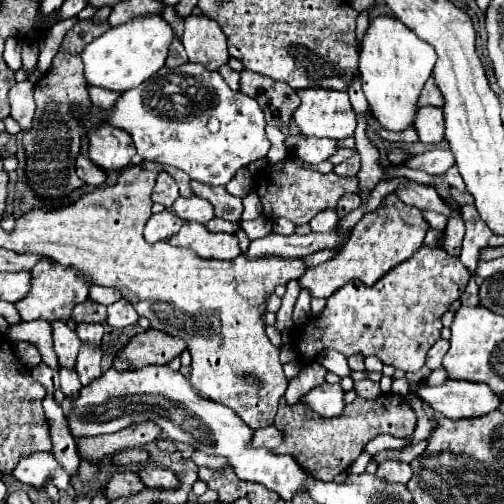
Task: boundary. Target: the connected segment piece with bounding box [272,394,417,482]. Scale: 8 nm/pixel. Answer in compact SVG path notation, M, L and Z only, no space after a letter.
M383 394L377 400L355 398L335 418L321 418L315 412L307 412L301 404L295 404L293 408L285 402L285 398L281 398L274 425L285 432L285 442L281 442L272 451L275 454L293 456L297 464L301 464L301 468L305 468L305 472L309 472L313 478L329 482L337 474L349 470L349 466L357 460L369 440L381 434L391 434L395 438L411 436L415 422L415 412L397 394Z

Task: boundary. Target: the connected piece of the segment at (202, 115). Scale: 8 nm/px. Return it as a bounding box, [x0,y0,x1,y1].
[79,62,271,184]

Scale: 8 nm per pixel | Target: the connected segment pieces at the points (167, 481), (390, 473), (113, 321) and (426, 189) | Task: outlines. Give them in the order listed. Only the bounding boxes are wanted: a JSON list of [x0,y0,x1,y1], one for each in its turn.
[[137,466,177,488],[377,460,413,484],[107,298,139,328],[395,182,453,218]]

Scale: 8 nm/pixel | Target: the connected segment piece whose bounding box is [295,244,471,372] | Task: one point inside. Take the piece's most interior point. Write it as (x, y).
(398, 319)

